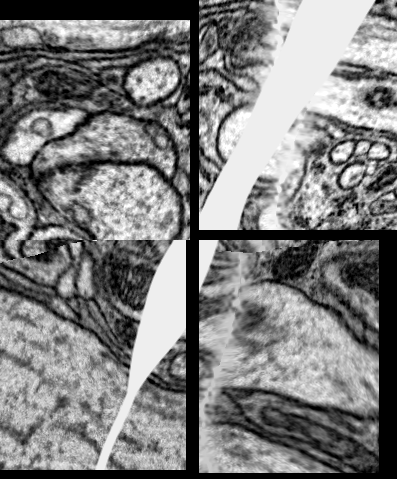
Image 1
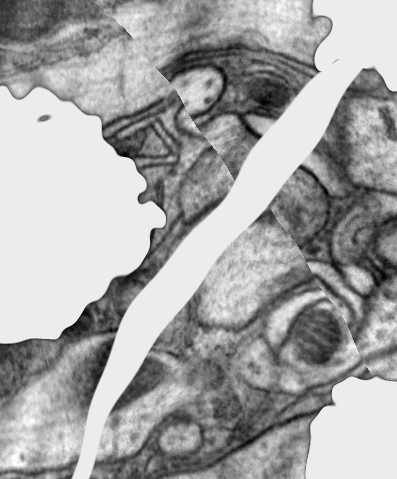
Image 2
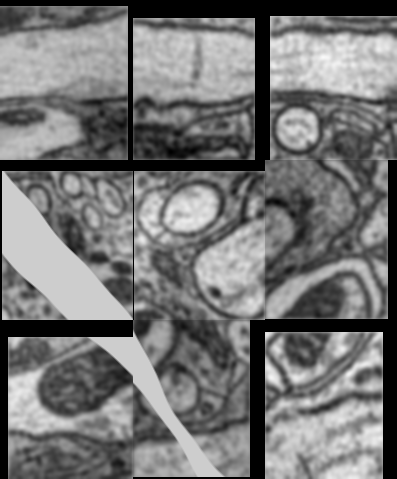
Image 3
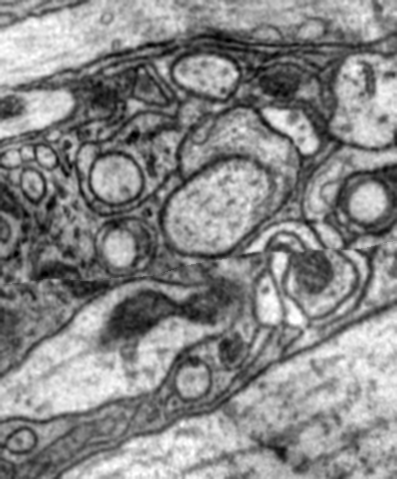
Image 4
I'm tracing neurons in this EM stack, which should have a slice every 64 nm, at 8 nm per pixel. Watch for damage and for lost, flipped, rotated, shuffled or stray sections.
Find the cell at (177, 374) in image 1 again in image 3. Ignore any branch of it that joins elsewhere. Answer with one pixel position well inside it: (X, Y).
(176, 393)

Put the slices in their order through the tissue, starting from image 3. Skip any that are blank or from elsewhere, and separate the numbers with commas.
3, 2, 4, 1

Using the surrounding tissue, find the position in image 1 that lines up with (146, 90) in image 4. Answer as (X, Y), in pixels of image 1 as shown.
(207, 48)

